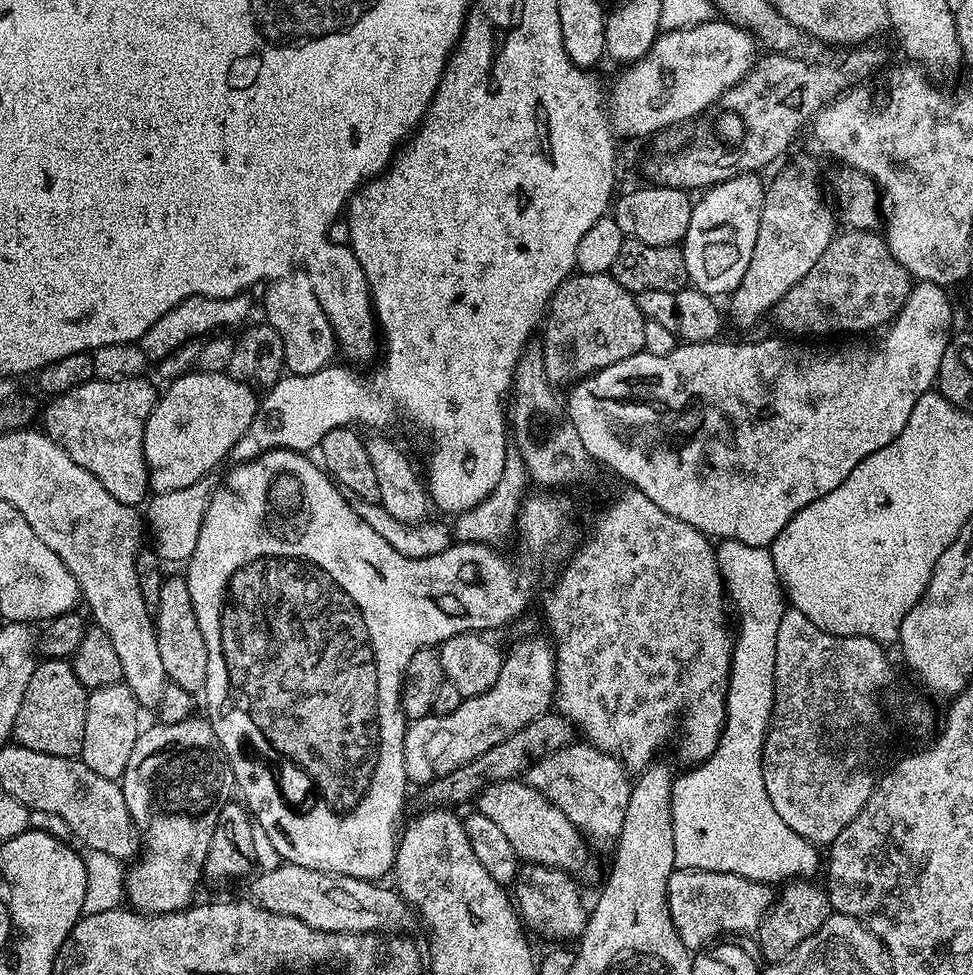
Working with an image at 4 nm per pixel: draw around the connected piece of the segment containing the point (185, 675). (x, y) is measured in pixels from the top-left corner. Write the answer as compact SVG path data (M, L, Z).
M165 577L160 588L160 598L154 609L154 625L158 638L158 654L169 683L181 686L192 695L203 691L207 671L206 642L198 627L197 614L190 599L188 581L185 577Z

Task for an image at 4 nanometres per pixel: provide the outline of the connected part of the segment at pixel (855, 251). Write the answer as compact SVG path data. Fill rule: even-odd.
M861 230L848 232L845 236L840 234L826 246L810 274L778 301L774 309L776 324L784 331L781 333L796 338L828 338L831 332L879 329L891 324L899 314L913 283L908 271L893 258L883 235Z

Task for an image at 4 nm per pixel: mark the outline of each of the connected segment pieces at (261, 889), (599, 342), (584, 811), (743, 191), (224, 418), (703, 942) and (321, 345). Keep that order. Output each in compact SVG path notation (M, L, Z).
M277 863L277 868L264 872L252 884L251 899L266 910L286 914L290 918L298 918L298 922L306 922L314 930L323 932L387 932L408 930L414 920L413 909L406 903L395 887L383 888L383 883L370 880L359 880L333 872L310 870L306 866Z
M603 272L569 276L553 292L551 300L548 301L546 319L542 324L545 377L549 381L552 379L553 385L571 386L614 362L622 362L622 358L630 358L643 352L644 321L645 318L636 304L636 296L620 286L611 274Z
M573 742L562 750L531 764L526 773L526 782L534 790L541 792L551 804L558 806L558 810L562 810L562 814L566 814L566 818L570 818L570 822L578 831L584 833L589 841L612 842L619 836L622 830L622 818L626 818L626 802L630 802L632 786L628 769L616 756L598 750L587 742Z
M739 174L734 178L730 178L726 182L716 184L712 188L707 189L703 193L701 200L697 199L692 206L690 214L690 226L686 226L686 234L682 241L682 249L685 256L686 270L688 271L688 284L693 288L702 290L707 296L713 298L727 297L738 286L738 282L742 282L742 274L746 274L746 266L750 266L750 254L754 254L754 242L758 242L758 222L760 221L760 211L762 210L762 202L764 201L765 181L760 181L756 174Z
M199 370L185 371L183 374L177 375L175 379L168 385L169 388L159 393L154 410L150 414L150 418L146 422L146 430L144 431L144 461L148 467L148 486L153 493L169 492L170 490L182 490L182 486L194 486L194 482L205 479L220 463L231 457L232 448L238 442L238 438L242 438L242 434L246 434L246 426L250 426L250 422L254 422L254 414L256 413L256 405L258 403L258 392L251 383L235 380L229 376L227 371L222 372L202 372Z
M677 868L668 880L668 917L678 930L678 938L689 950L699 950L717 938L728 938L733 934L752 934L759 929L764 915L772 907L774 892L763 880L742 878L738 874L722 874L697 868Z
M307 271L288 272L278 277L276 285L264 292L264 308L268 311L267 323L284 339L284 359L291 375L314 374L333 363L332 355L338 352L336 336L314 294Z

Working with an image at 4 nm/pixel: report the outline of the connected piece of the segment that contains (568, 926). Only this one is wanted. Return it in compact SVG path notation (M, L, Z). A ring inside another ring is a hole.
M521 863L514 881L514 907L521 921L529 929L532 927L534 931L549 936L552 942L572 942L579 938L584 932L589 913L586 904L584 908L579 886L572 880L575 880L573 873L564 872L561 868Z

